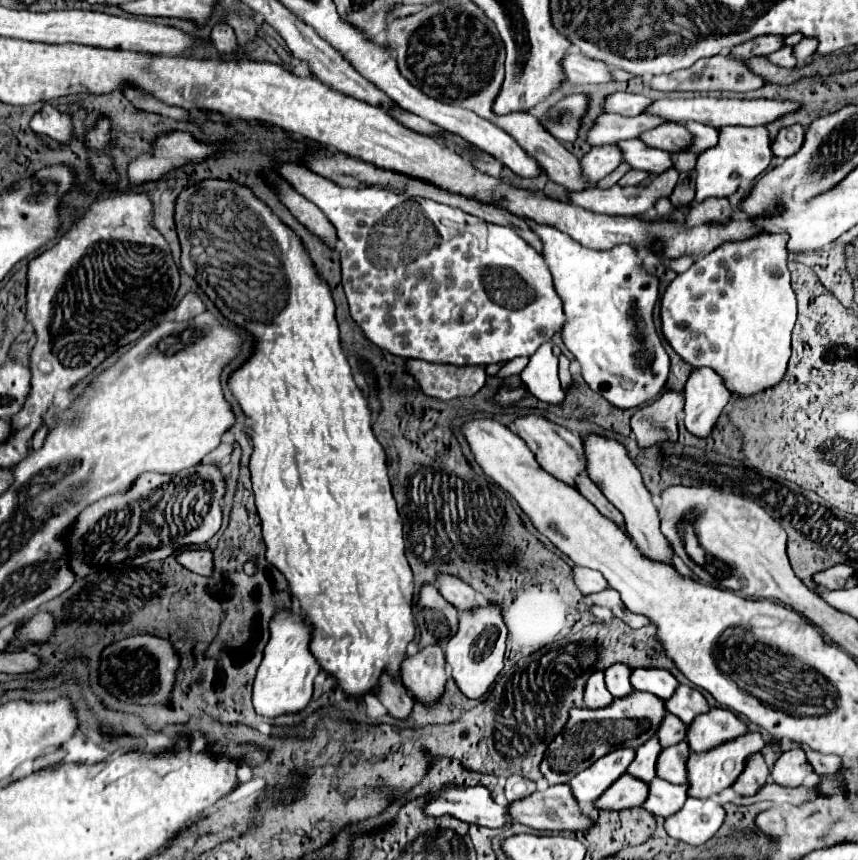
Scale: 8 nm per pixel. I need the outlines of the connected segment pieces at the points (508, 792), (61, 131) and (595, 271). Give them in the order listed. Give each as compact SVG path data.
M519 775L507 777L507 783L505 783L505 797L507 797L507 801L523 799L523 797L531 795L533 791L535 791L535 783L533 783L533 781L523 779L523 777L519 777Z
M43 105L43 109L35 113L29 125L33 131L57 141L69 141L73 137L73 123L69 113L61 113L51 105Z
M531 221L527 223L543 241L543 257L553 275L555 289L563 301L565 315L571 317L561 331L563 343L581 363L581 375L585 383L617 409L633 409L655 401L667 383L669 355L665 353L661 337L653 325L653 309L659 301L659 281L643 269L643 257L639 251L631 251L627 245L613 247L611 251L593 251L581 247L561 231Z

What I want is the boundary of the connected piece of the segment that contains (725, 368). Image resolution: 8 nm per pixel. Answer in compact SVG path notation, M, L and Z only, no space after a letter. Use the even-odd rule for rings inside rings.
M755 235L755 239L747 239L743 243L725 243L723 247L715 249L711 255L705 255L703 259L697 259L685 273L677 275L669 287L665 289L665 293L661 295L661 309L659 309L659 317L661 317L661 331L665 341L671 345L671 349L693 369L701 369L701 367L709 367L713 369L721 379L723 385L729 389L729 393L733 397L739 399L751 399L757 393L763 393L775 385L779 385L783 381L785 369L787 369L787 361L791 357L791 331L795 325L795 315L797 315L797 303L795 303L795 293L791 289L789 283L789 269L787 269L787 235Z

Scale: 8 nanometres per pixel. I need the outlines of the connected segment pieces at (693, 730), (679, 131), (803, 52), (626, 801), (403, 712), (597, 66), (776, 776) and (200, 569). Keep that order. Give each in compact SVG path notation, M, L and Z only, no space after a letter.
M715 707L693 719L687 727L685 739L691 751L703 753L707 747L715 747L717 743L725 743L727 739L735 739L743 733L747 733L747 725L733 711Z
M665 123L665 125L659 125L651 131L645 131L641 135L641 141L645 141L647 145L651 145L655 149L679 153L691 145L693 135L679 123Z
M801 39L795 47L793 47L793 57L803 63L807 57L811 57L815 51L815 39Z
M627 773L621 775L611 787L593 803L599 811L623 811L643 803L647 799L647 783L631 779Z
M383 675L379 687L375 689L375 695L379 697L379 701L387 707L387 711L401 721L407 721L411 711L413 711L413 699L409 695L409 691L405 691L405 687L401 685L401 681L391 679L389 675Z
M569 51L567 59L563 59L563 71L567 71L567 81L573 85L589 85L589 83L609 83L611 67L603 61L589 59L579 51Z
M791 749L791 751L783 753L771 765L771 779L785 787L801 785L809 773L813 773L811 765L807 763L803 751L799 751L799 749Z
M187 549L177 555L177 561L197 575L203 575L203 577L213 575L213 553L209 549L203 549L203 551Z

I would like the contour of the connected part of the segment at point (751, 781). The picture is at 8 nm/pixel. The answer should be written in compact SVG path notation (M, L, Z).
M755 753L755 755L749 755L745 759L745 769L731 787L733 787L735 793L739 793L743 797L749 797L749 795L755 795L755 791L759 787L765 785L767 777L769 777L769 767L767 767L763 755Z

